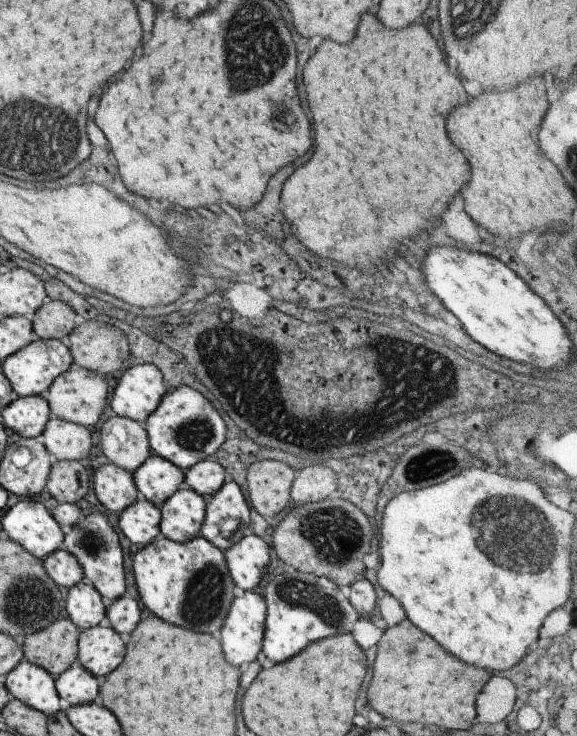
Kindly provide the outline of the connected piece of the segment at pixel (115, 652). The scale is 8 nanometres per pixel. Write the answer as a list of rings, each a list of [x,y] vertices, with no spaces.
[[[107,623],[84,629],[79,636],[78,662],[100,680],[124,660],[124,637]]]

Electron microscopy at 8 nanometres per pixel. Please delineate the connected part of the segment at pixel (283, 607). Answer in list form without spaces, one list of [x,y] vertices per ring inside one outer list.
[[[288,568],[284,573],[272,578],[264,598],[267,617],[262,654],[266,654],[274,662],[290,660],[308,644],[320,639],[351,634],[356,622],[363,618],[331,578],[317,577],[294,568]]]

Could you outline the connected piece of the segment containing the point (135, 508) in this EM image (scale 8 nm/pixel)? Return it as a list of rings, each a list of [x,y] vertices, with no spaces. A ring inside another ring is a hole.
[[[144,498],[125,508],[119,516],[119,526],[137,548],[148,546],[160,534],[161,510]]]

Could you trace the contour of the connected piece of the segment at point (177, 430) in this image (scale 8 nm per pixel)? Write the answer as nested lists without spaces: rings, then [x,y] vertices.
[[[182,384],[167,390],[158,408],[143,423],[148,434],[148,446],[154,454],[173,462],[178,468],[187,471],[219,450],[225,441],[226,426],[214,406],[196,388]]]

